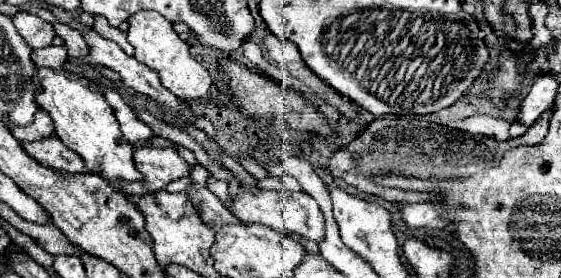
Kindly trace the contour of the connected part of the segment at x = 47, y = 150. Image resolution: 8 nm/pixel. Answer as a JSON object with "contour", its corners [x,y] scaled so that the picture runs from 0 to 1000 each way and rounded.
{"contour":[[[86,489],[68,511],[39,511],[39,532],[82,604],[103,612],[111,626],[150,619],[150,576],[135,547],[121,540],[100,489]]]}

